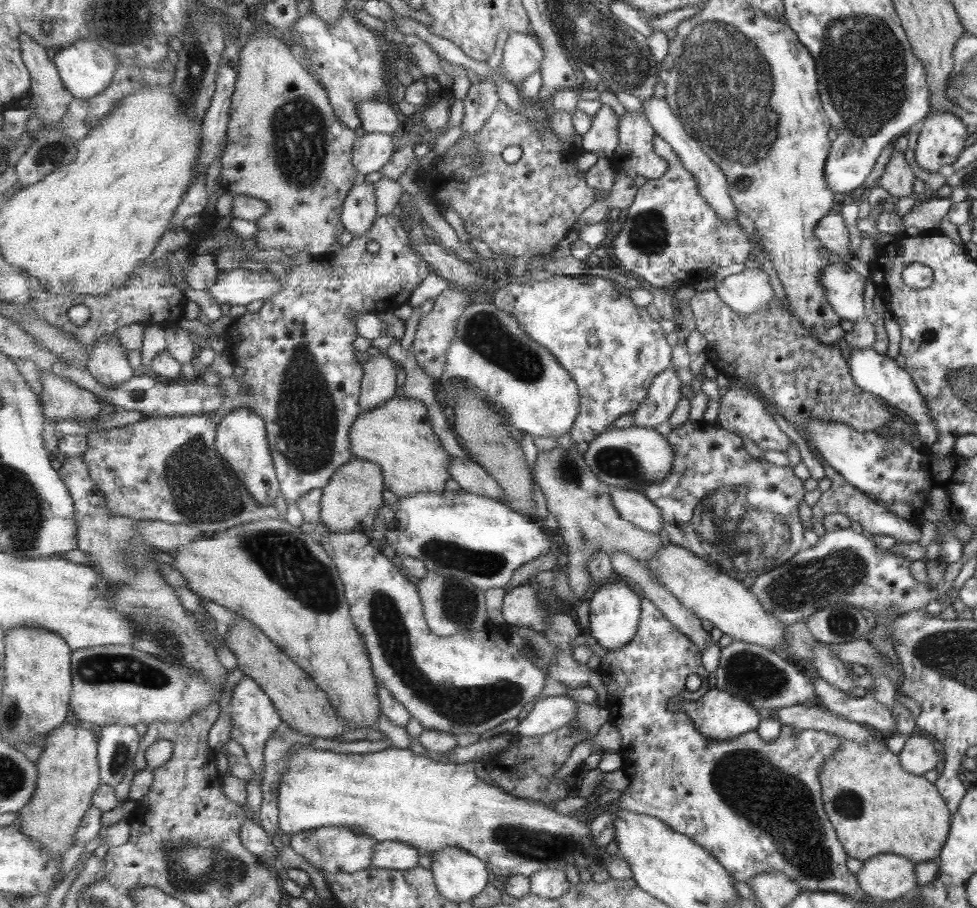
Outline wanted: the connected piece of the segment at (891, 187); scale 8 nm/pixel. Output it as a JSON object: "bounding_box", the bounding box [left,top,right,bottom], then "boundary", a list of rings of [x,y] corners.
{"bounding_box":[874,150,913,198],"boundary":[[[893,150],[883,174],[874,182],[891,196],[907,198],[913,193],[913,170],[907,165],[904,151]]]}

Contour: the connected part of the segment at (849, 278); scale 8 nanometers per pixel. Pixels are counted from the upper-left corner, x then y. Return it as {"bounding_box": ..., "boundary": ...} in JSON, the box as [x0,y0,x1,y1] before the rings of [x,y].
{"bounding_box":[820,262,865,322],"boundary":[[[832,262],[820,272],[820,284],[824,287],[824,296],[837,316],[851,322],[865,318],[863,316],[863,286],[865,277],[847,267],[846,262]]]}

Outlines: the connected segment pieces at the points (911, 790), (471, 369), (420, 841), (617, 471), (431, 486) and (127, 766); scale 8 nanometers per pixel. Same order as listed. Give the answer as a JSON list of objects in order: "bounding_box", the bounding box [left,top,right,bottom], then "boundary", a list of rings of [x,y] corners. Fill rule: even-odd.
[{"bounding_box":[820,737,951,864],"boundary":[[[839,737],[839,747],[828,756],[825,768],[821,768],[820,792],[824,812],[829,812],[829,820],[833,820],[833,828],[837,828],[836,836],[841,836],[844,852],[858,861],[871,859],[875,854],[893,854],[907,857],[913,864],[937,860],[941,847],[944,846],[951,826],[951,812],[940,795],[935,784],[929,784],[921,776],[905,772],[900,764],[899,756],[891,754],[881,742],[875,739],[856,743]],[[903,826],[897,834],[907,836],[891,836],[895,834],[891,828]]]},{"bounding_box":[439,303,580,437],"boundary":[[[473,303],[458,322],[457,338],[448,352],[448,361],[439,386],[445,386],[451,378],[461,378],[475,386],[490,400],[495,409],[506,416],[515,428],[532,437],[554,436],[570,433],[580,414],[580,389],[571,373],[560,360],[542,344],[533,340],[523,325],[510,312],[501,310],[494,303]]]},{"bounding_box":[279,740,632,879],"boundary":[[[307,740],[294,744],[292,757],[283,773],[279,787],[279,829],[296,835],[321,827],[349,827],[375,838],[378,842],[401,841],[429,852],[445,847],[469,851],[485,862],[496,876],[522,874],[530,878],[545,869],[564,870],[567,864],[595,872],[604,867],[610,878],[631,879],[632,866],[623,855],[611,856],[592,841],[591,825],[572,815],[561,815],[553,807],[522,799],[508,793],[502,786],[485,783],[475,774],[475,761],[453,763],[434,756],[420,755],[408,748],[389,747],[371,753],[344,753],[316,749]]]},{"bounding_box":[584,424,674,490],"boundary":[[[634,424],[626,428],[611,428],[599,435],[589,445],[584,459],[592,471],[607,484],[638,490],[641,485],[666,479],[673,468],[674,452],[668,439],[663,438],[657,430],[639,428]]]},{"bounding_box":[351,394,452,498],"boundary":[[[405,394],[373,410],[361,411],[352,424],[351,439],[354,458],[380,464],[386,488],[399,498],[420,492],[443,492],[445,482],[452,478],[448,471],[452,456],[433,430],[427,405]]]},{"bounding_box":[98,724,142,787],"boundary":[[[111,724],[98,731],[98,755],[102,784],[116,787],[128,780],[142,736],[135,726]]]}]

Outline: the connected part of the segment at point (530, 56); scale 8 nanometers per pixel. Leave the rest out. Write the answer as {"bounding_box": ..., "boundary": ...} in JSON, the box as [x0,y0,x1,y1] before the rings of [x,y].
{"bounding_box":[502,32,544,85],"boundary":[[[513,32],[504,42],[502,65],[506,80],[513,85],[540,70],[544,50],[540,40],[532,33]]]}

